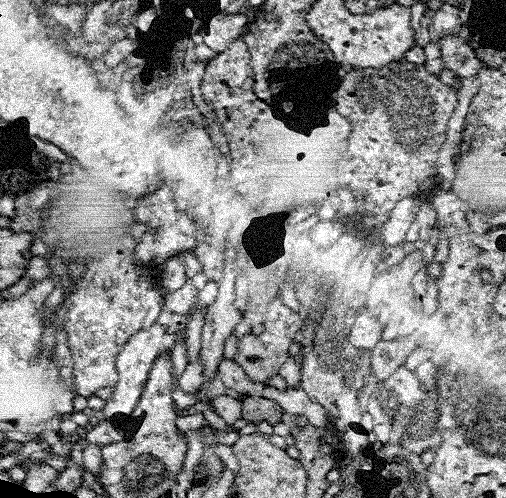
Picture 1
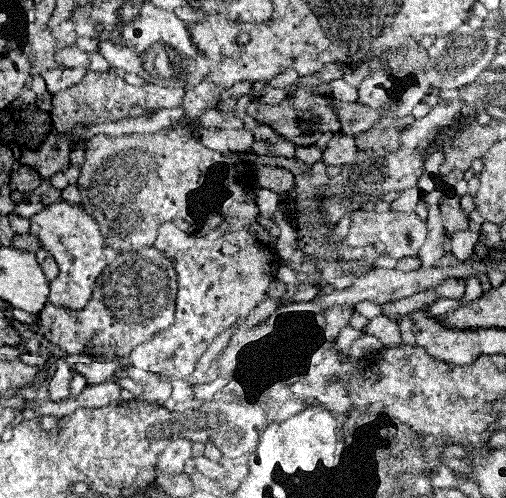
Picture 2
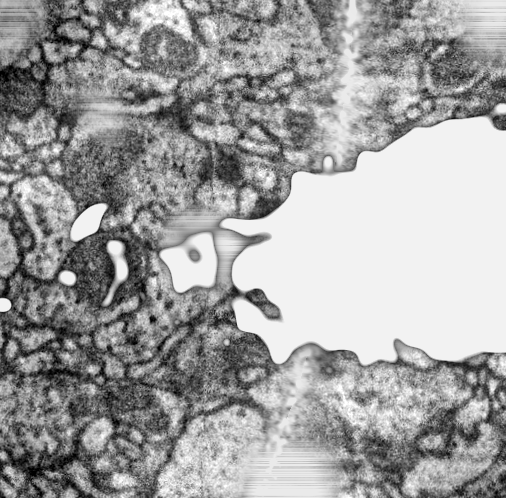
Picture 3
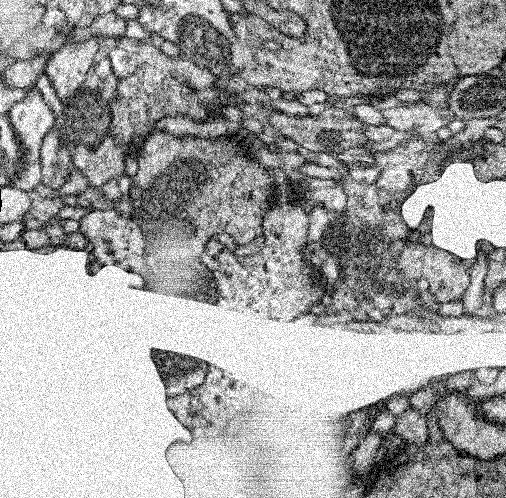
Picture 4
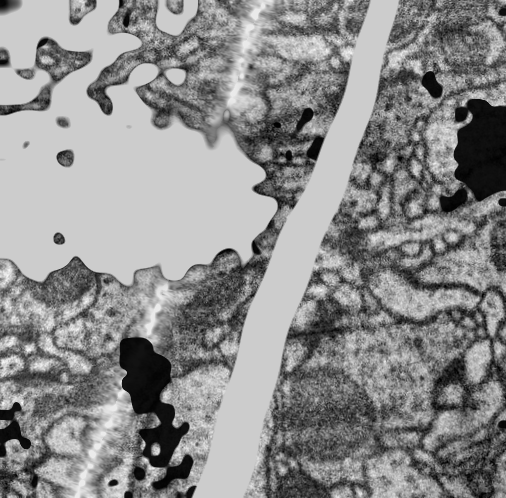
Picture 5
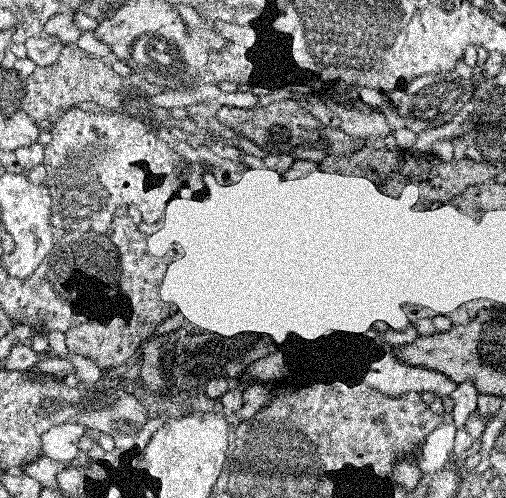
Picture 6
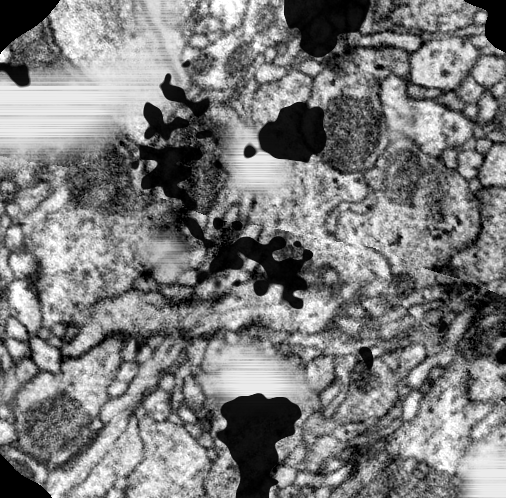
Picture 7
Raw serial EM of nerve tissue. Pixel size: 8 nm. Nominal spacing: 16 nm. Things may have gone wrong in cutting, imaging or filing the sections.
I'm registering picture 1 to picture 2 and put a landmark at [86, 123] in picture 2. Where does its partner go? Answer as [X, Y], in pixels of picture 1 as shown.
[472, 98]

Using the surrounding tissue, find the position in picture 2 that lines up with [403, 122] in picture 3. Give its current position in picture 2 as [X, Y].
[410, 121]

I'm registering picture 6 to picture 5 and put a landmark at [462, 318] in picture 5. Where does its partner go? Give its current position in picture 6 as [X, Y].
[433, 403]

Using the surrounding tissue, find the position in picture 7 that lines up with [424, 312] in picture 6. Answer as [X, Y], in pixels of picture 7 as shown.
[137, 381]

